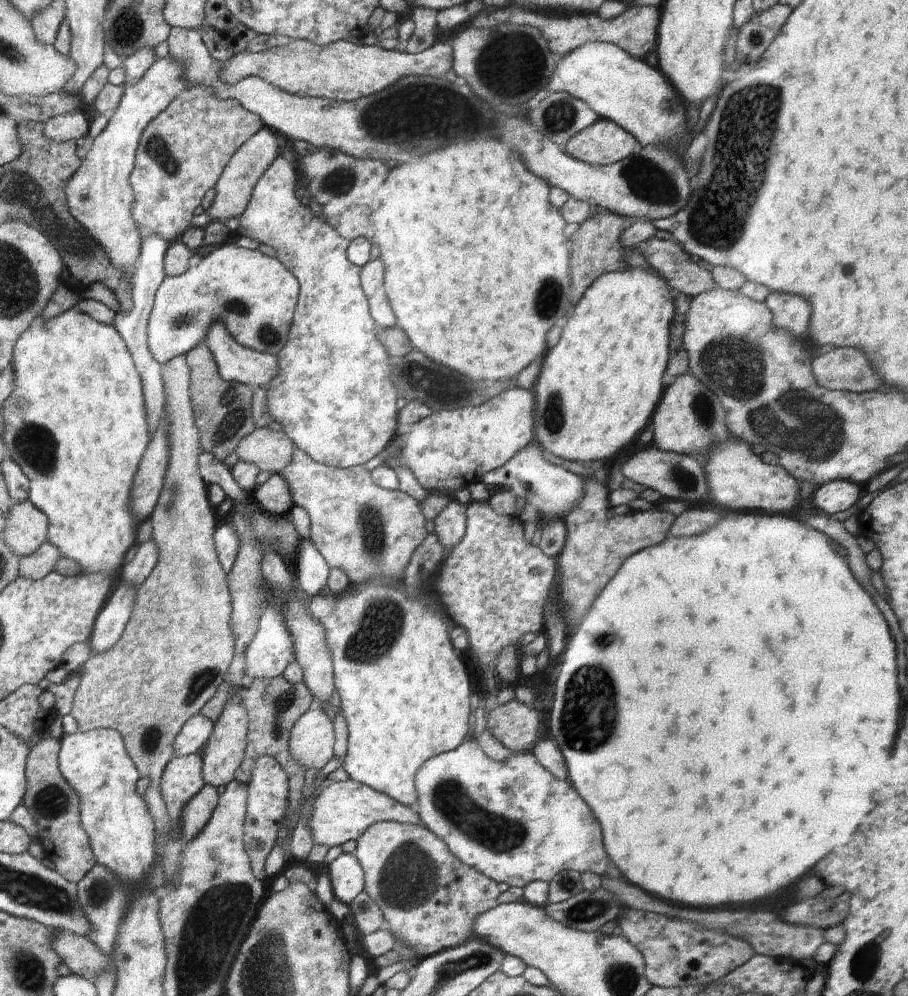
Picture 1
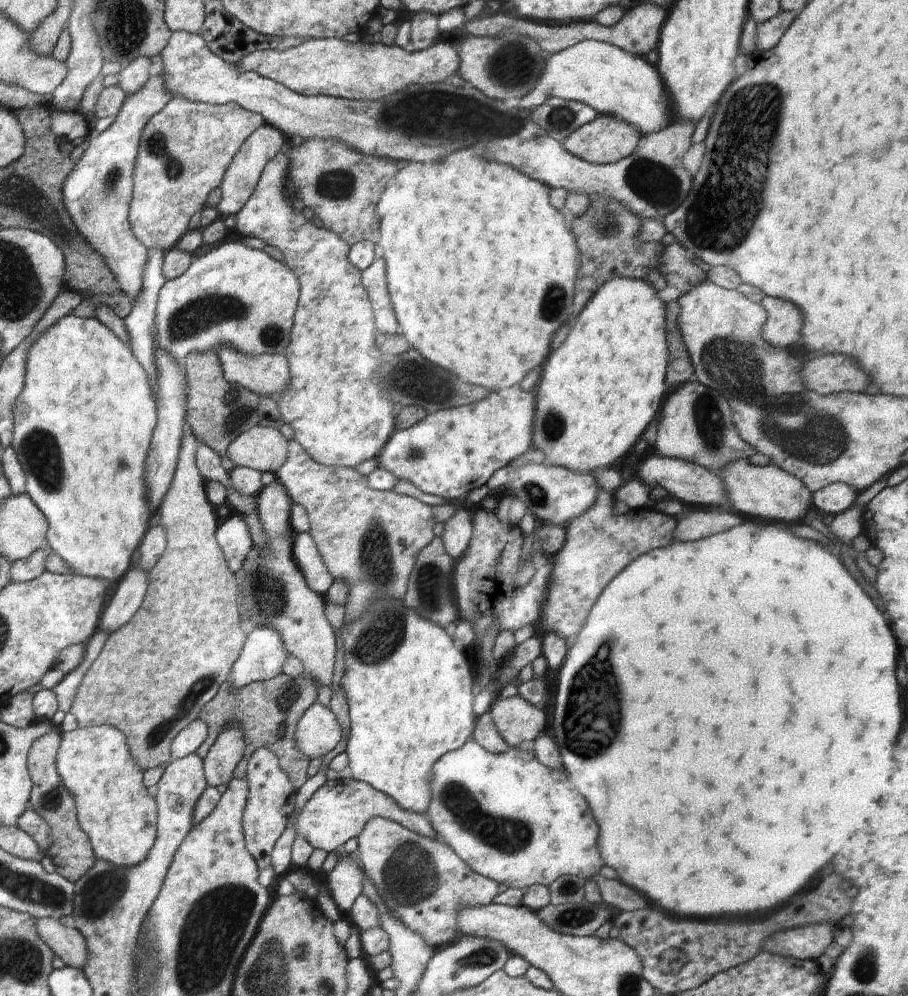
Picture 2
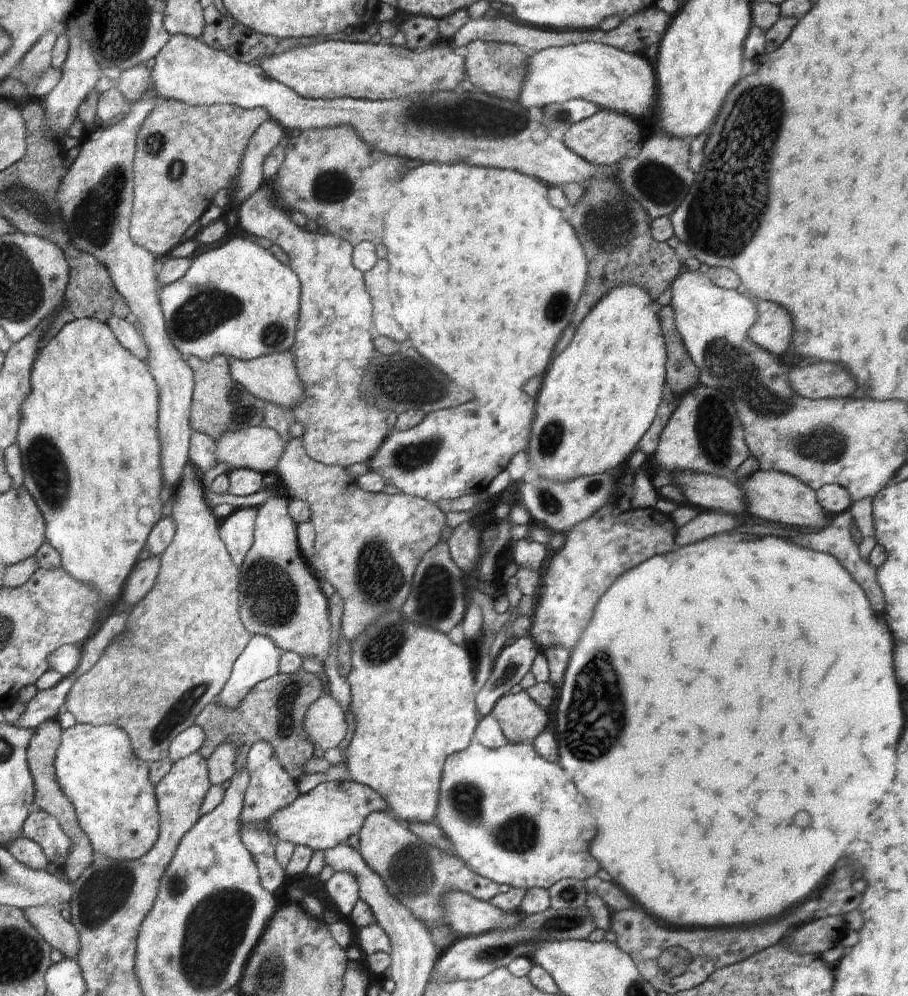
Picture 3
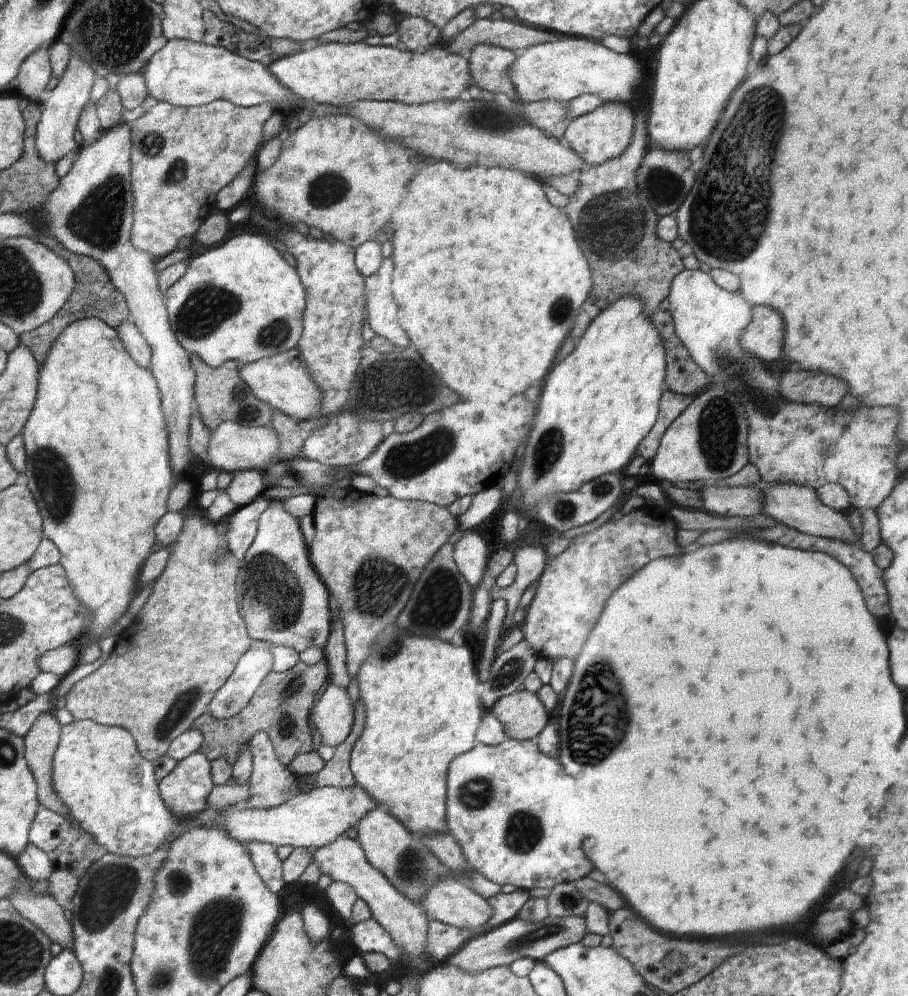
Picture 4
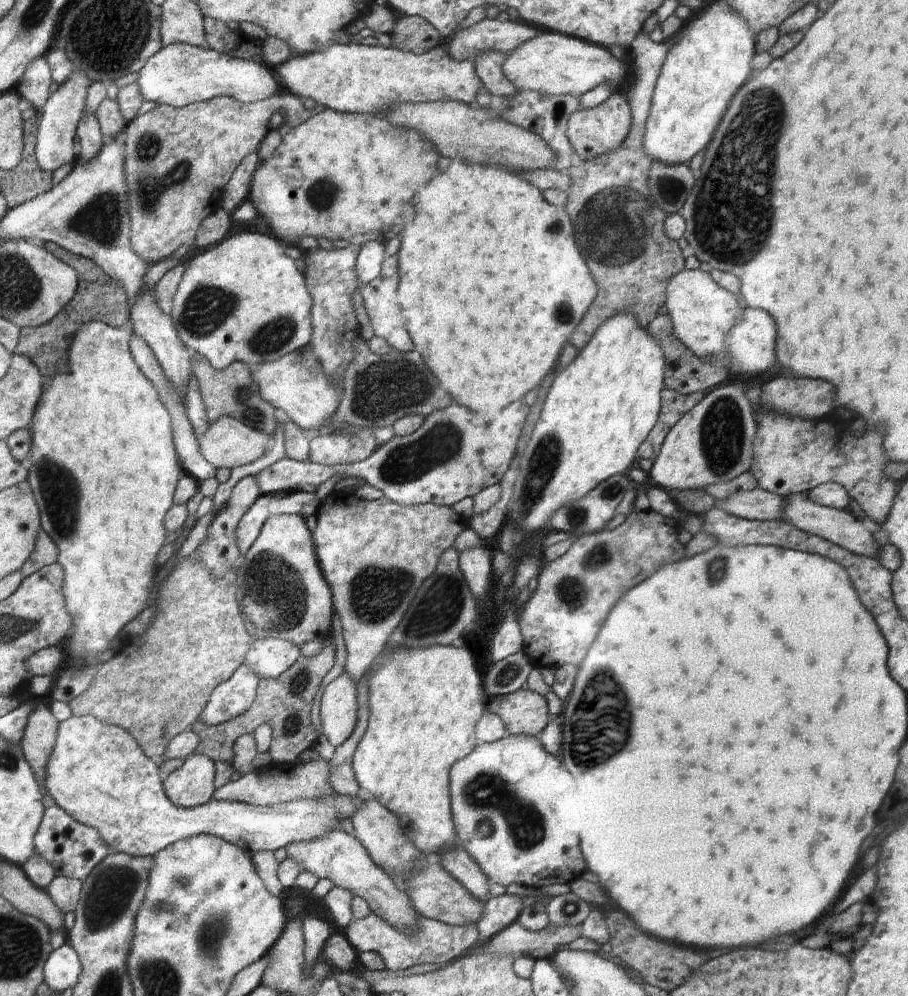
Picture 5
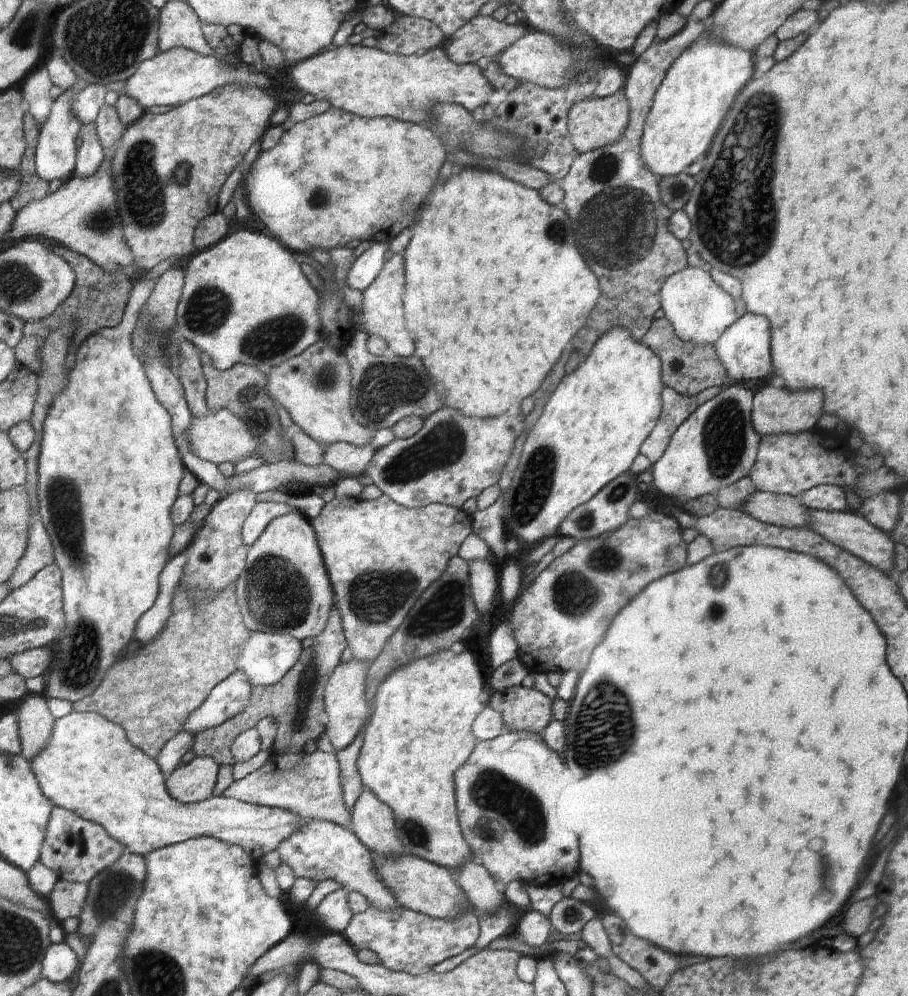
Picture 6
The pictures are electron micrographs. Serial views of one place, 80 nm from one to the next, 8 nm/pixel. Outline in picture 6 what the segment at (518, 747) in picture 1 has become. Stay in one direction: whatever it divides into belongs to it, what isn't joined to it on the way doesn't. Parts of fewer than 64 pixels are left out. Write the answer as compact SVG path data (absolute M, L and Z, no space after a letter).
M512 687L487 694L486 704L502 715L505 729L543 732L553 718L552 699L534 687Z

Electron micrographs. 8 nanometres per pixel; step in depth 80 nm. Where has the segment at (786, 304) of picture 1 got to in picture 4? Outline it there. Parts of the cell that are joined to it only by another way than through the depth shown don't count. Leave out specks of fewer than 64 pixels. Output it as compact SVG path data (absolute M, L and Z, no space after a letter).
M769 306L752 307L752 320L741 336L743 347L755 357L774 362L783 356L784 320Z

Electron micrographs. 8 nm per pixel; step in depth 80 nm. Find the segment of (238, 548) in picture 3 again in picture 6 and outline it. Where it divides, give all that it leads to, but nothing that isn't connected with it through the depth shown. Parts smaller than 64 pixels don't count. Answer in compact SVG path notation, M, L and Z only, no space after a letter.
M274 501L257 502L250 511L250 514L245 518L241 528L244 544L249 548L263 534L268 523L271 523L276 517L292 512L292 510L295 510L294 507L287 503Z

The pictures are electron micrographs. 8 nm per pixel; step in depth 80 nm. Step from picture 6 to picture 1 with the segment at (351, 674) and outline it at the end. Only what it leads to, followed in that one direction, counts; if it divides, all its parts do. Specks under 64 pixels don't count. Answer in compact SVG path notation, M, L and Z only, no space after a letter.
M312 706L291 728L289 750L294 760L310 770L320 770L333 759L333 722L322 709Z

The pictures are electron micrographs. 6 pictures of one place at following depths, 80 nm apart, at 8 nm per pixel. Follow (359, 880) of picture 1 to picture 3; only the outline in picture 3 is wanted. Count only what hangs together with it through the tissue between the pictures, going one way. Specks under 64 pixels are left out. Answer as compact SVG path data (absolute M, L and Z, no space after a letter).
M336 871L326 882L326 892L330 896L330 900L334 902L334 906L348 916L359 896L359 884L356 877L346 871Z

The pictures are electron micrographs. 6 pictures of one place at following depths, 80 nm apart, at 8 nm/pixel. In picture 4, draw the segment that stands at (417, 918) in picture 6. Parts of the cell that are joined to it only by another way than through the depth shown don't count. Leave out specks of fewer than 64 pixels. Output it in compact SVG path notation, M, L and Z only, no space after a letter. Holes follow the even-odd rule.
M368 919L352 926L352 942L364 953L382 953L392 964L401 961L400 947L396 946L393 938L386 932L376 919ZM429 921L427 928L427 953L437 965L443 965L447 958L459 951L471 938L472 931L447 925L442 921Z

